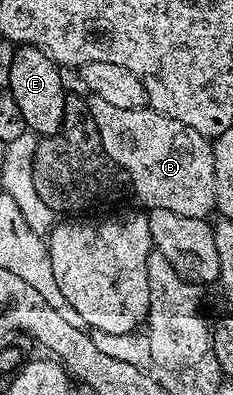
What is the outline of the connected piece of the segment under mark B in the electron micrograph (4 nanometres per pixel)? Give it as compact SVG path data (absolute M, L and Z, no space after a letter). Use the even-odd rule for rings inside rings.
M96 96L89 98L88 108L104 151L123 169L132 193L146 207L203 219L215 212L214 146L200 131L192 131L192 127L168 119L155 109L112 107L112 103Z

